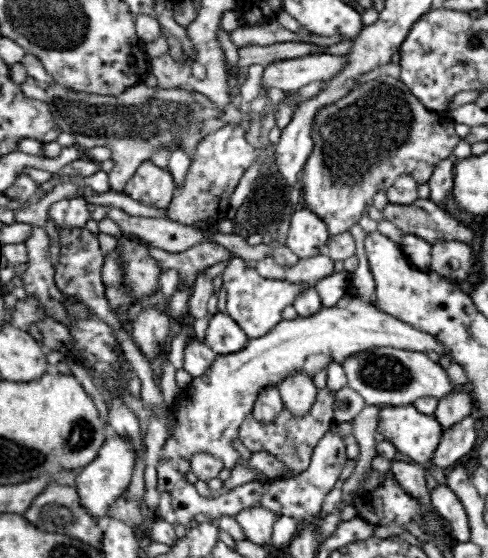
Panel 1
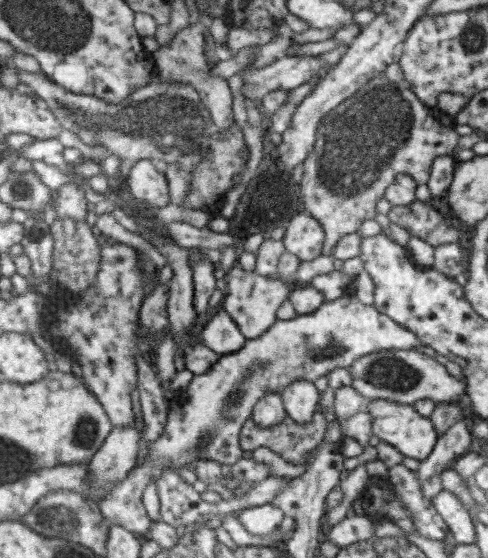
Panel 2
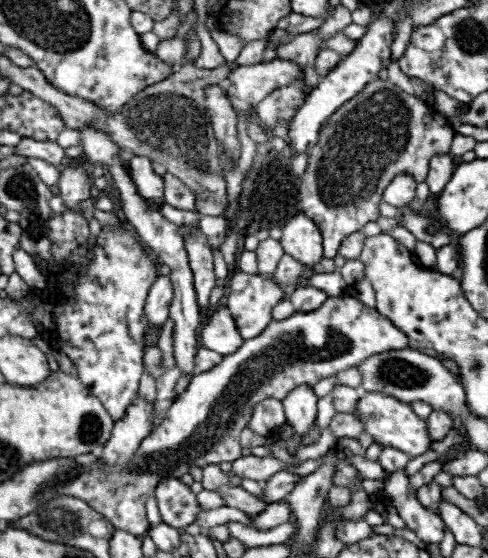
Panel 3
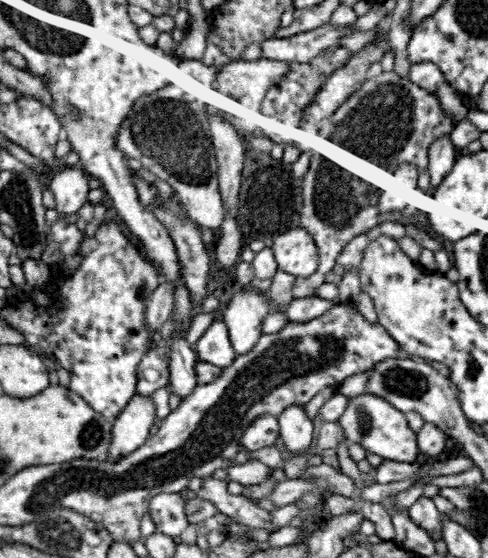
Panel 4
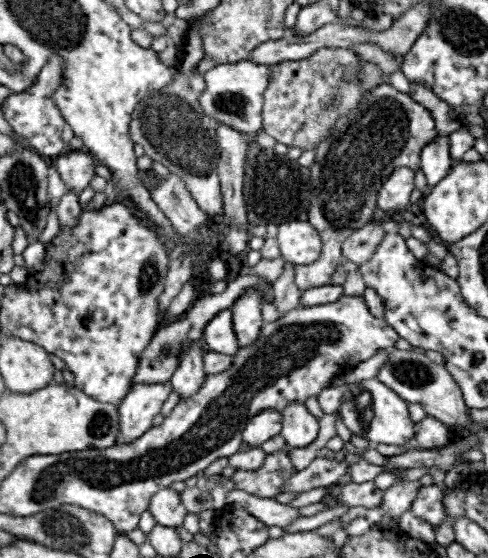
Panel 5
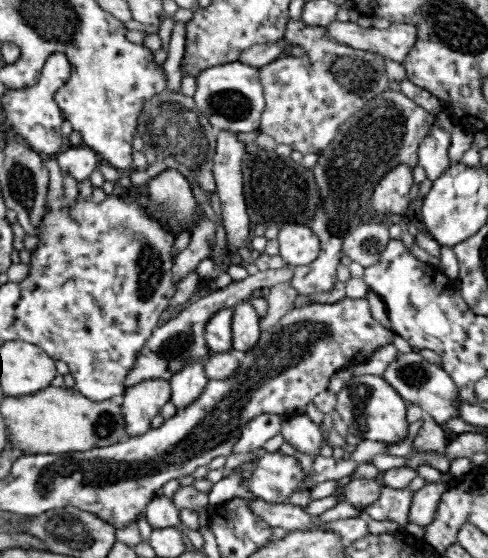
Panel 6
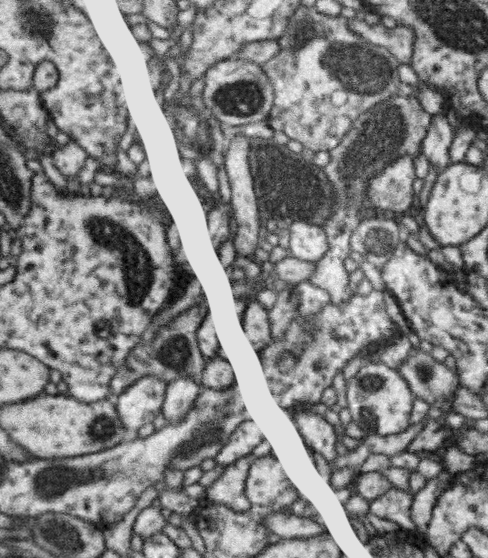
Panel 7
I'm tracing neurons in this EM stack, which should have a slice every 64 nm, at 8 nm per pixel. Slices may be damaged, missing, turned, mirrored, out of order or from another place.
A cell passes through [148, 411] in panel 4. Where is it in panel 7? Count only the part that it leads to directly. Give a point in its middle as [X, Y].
[140, 405]

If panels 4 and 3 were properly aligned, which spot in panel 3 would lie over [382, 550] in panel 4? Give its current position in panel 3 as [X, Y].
[386, 539]

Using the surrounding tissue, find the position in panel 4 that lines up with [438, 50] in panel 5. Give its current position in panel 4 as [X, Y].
[445, 33]

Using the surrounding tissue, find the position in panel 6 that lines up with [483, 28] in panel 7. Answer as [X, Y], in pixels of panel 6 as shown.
[480, 30]

